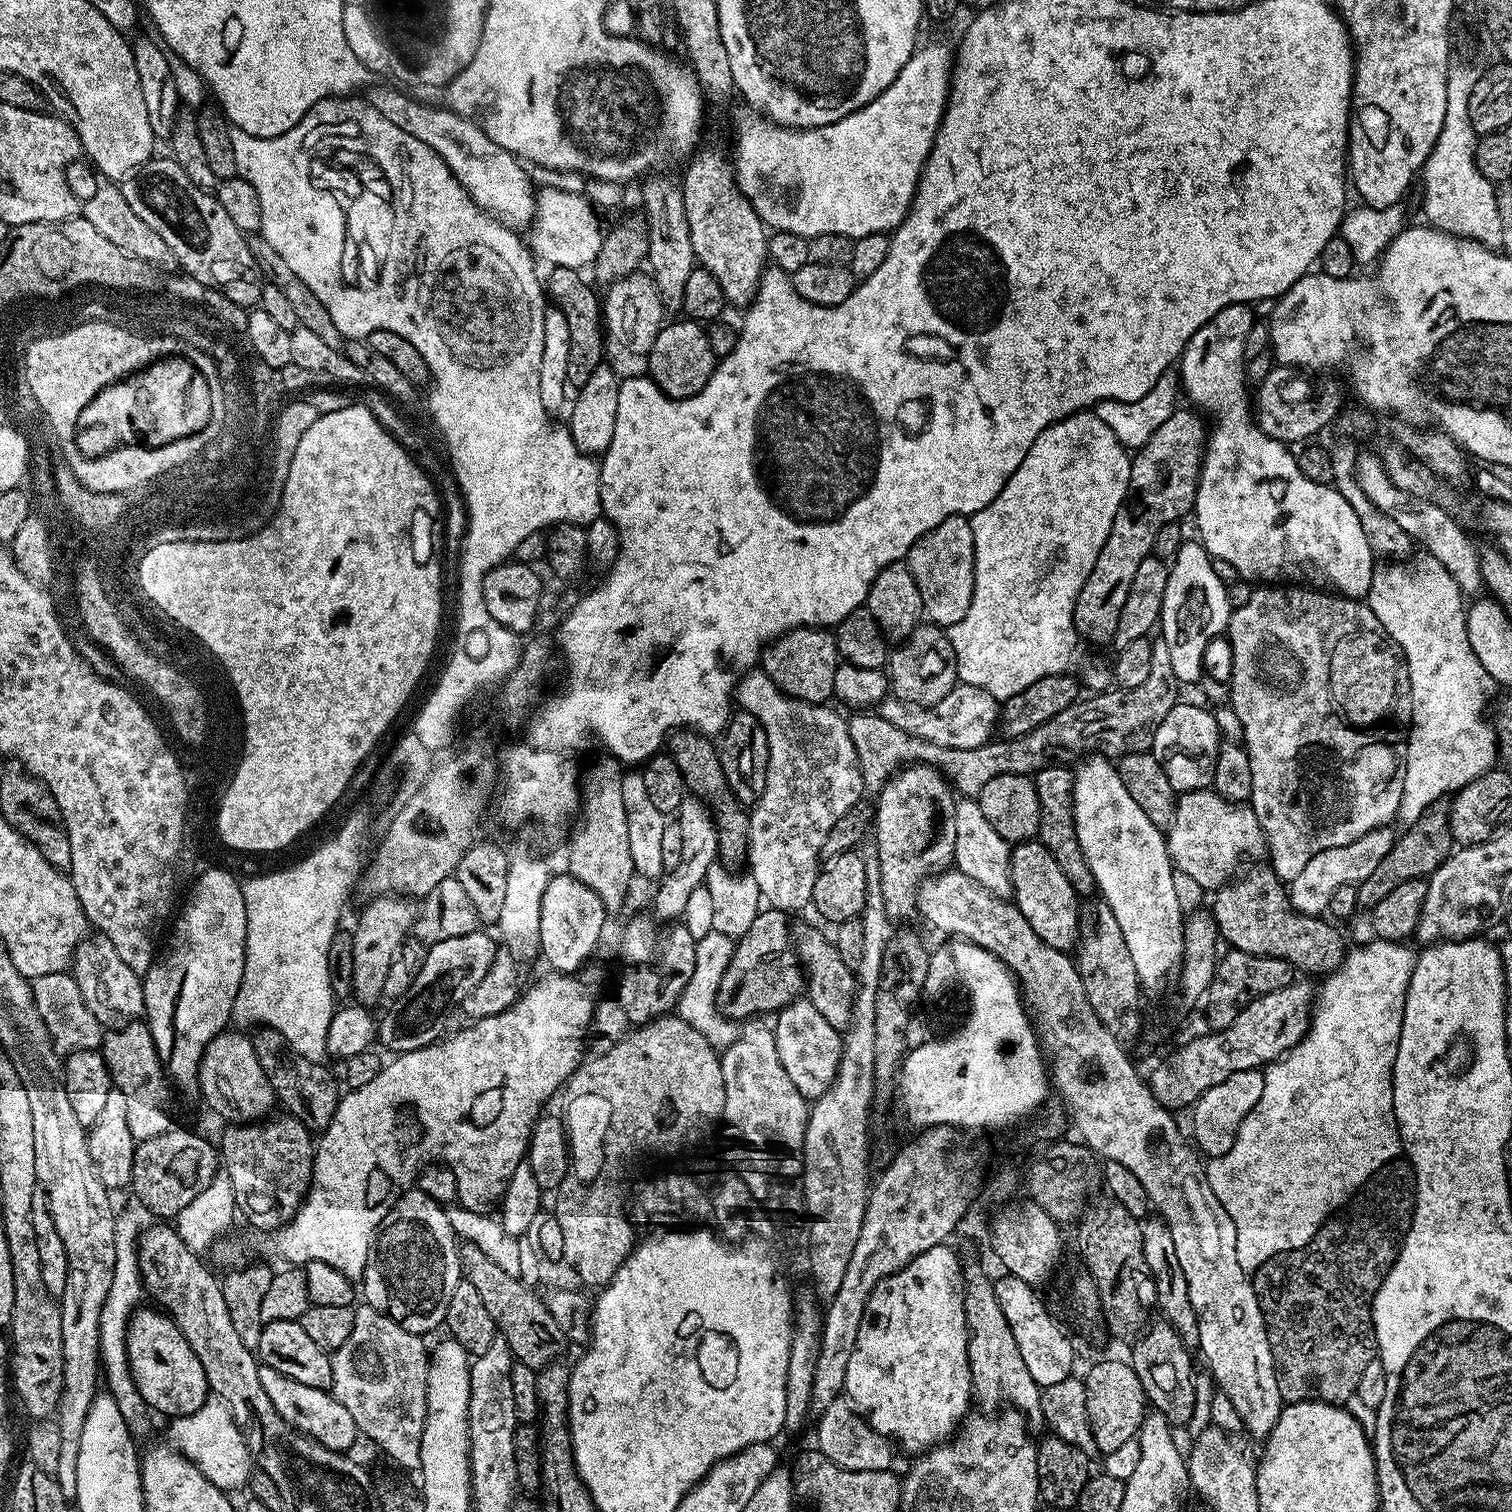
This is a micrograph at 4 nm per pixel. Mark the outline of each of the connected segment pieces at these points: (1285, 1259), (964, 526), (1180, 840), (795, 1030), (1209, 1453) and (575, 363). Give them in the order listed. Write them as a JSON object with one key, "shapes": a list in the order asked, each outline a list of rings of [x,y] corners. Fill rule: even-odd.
{"shapes":[[[[1397,1158],[1390,1167],[1381,1168],[1374,1180],[1380,1185],[1369,1196],[1357,1195],[1347,1211],[1325,1220],[1309,1244],[1270,1258],[1251,1277],[1276,1363],[1280,1398],[1285,1403],[1321,1400],[1327,1404],[1344,1406],[1356,1394],[1366,1366],[1370,1366],[1370,1362],[1377,1357],[1377,1352],[1366,1352],[1376,1350],[1376,1346],[1358,1342],[1358,1328],[1370,1326],[1366,1322],[1371,1320],[1362,1322],[1362,1298],[1360,1294],[1352,1294],[1352,1288],[1354,1280],[1356,1284],[1358,1280],[1362,1280],[1362,1260],[1368,1254],[1397,1254],[1397,1250],[1404,1245],[1416,1209],[1416,1170],[1407,1159]]],[[[951,516],[938,522],[938,526],[934,526],[934,530],[922,534],[912,543],[906,563],[910,574],[914,574],[918,594],[922,594],[924,616],[931,623],[947,630],[958,622],[962,622],[962,618],[966,618],[966,610],[970,610],[970,602],[974,594],[974,530],[969,517]]],[[[1203,788],[1197,792],[1185,792],[1177,799],[1176,813],[1166,829],[1168,853],[1172,859],[1173,869],[1190,874],[1198,885],[1205,890],[1219,890],[1237,875],[1240,863],[1244,859],[1256,862],[1268,850],[1268,839],[1264,837],[1262,826],[1253,814],[1251,807],[1240,802],[1224,800],[1214,790]]],[[[807,998],[787,1004],[775,1013],[774,1020],[778,1059],[782,1061],[786,1074],[790,1074],[790,1082],[798,1086],[805,1100],[815,1102],[836,1080],[844,1045],[841,1033],[818,1014]]],[[[1209,1426],[1191,1441],[1192,1453],[1189,1451],[1186,1456],[1188,1479],[1194,1492],[1196,1488],[1202,1499],[1224,1508],[1230,1507],[1232,1500],[1251,1501],[1256,1495],[1256,1464],[1232,1440],[1235,1439],[1221,1428]]],[[[552,268],[549,271],[547,280],[546,276],[546,292],[552,295],[551,303],[562,310],[562,314],[566,316],[566,322],[570,326],[570,358],[566,361],[566,374],[568,375],[568,383],[572,386],[579,386],[586,382],[586,378],[590,378],[590,374],[594,374],[594,370],[605,359],[604,342],[606,343],[606,329],[602,323],[602,300],[598,295],[597,289],[591,283],[580,277],[581,273],[574,268]]]]}

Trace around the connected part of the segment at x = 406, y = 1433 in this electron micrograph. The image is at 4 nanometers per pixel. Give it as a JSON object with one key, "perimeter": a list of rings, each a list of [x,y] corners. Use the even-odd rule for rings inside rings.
{"perimeter":[[[361,1303],[354,1311],[354,1322],[350,1330],[350,1338],[338,1346],[332,1357],[332,1386],[334,1399],[342,1402],[346,1410],[350,1410],[350,1418],[354,1418],[357,1429],[364,1432],[393,1460],[404,1468],[412,1470],[420,1467],[420,1439],[422,1426],[426,1420],[426,1374],[428,1373],[429,1349],[417,1333],[406,1330],[389,1316],[383,1316],[369,1304]]]}

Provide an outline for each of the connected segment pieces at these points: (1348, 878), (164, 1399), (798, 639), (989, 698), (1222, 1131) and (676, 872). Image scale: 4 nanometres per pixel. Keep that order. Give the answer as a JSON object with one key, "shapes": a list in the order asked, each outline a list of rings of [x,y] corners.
{"shapes":[[[[1388,826],[1376,828],[1358,838],[1358,842],[1350,842],[1350,846],[1334,846],[1330,850],[1322,850],[1322,854],[1314,854],[1314,858],[1306,862],[1302,874],[1298,874],[1298,878],[1290,881],[1287,893],[1293,908],[1302,916],[1323,917],[1338,886],[1347,884],[1359,886],[1363,880],[1370,878],[1370,874],[1374,874],[1378,862],[1382,862],[1382,858],[1386,858],[1386,854],[1392,849],[1394,832],[1390,829]]],[[[141,1306],[128,1319],[126,1350],[134,1374],[134,1386],[138,1386],[138,1394],[142,1394],[153,1413],[161,1412],[167,1418],[194,1414],[194,1410],[210,1398],[202,1362],[171,1317],[164,1310],[152,1308]]],[[[792,628],[771,641],[758,661],[781,692],[807,704],[822,704],[833,699],[834,674],[840,663],[836,637],[827,628]]],[[[957,683],[954,690],[942,701],[930,707],[918,707],[904,703],[896,697],[887,697],[878,706],[878,715],[891,722],[900,730],[924,738],[938,746],[947,746],[955,750],[974,750],[993,739],[998,728],[1001,705],[995,696],[978,686]]],[[[1259,1068],[1254,1070],[1238,1070],[1238,1074],[1230,1074],[1226,1082],[1218,1082],[1218,1086],[1210,1086],[1206,1094],[1202,1094],[1197,1100],[1192,1112],[1191,1139],[1195,1147],[1205,1157],[1215,1158],[1226,1154],[1230,1146],[1234,1146],[1234,1138],[1250,1110],[1258,1106],[1258,1098],[1262,1098],[1262,1086],[1264,1085],[1264,1073]]],[[[692,794],[685,795],[684,801],[680,803],[678,823],[682,830],[682,858],[678,866],[671,868],[659,881],[660,889],[656,892],[655,915],[665,916],[668,922],[683,917],[684,907],[690,894],[701,888],[707,878],[707,868],[718,860],[719,838],[716,833],[716,823],[709,805],[703,799]]]]}

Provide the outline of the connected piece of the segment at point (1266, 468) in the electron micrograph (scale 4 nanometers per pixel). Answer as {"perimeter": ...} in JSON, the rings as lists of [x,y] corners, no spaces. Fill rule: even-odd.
{"perimeter":[[[1246,304],[1226,306],[1226,310],[1222,310],[1219,316],[1212,318],[1206,326],[1202,326],[1202,330],[1198,330],[1192,335],[1190,342],[1184,347],[1184,352],[1178,361],[1179,383],[1182,385],[1183,395],[1188,395],[1189,401],[1187,400],[1187,403],[1195,406],[1204,414],[1216,412],[1216,425],[1213,428],[1211,425],[1210,435],[1206,440],[1204,459],[1200,470],[1200,481],[1196,491],[1194,517],[1196,516],[1196,528],[1200,531],[1198,539],[1213,560],[1230,562],[1230,566],[1234,566],[1234,570],[1238,570],[1241,580],[1249,582],[1300,582],[1303,581],[1300,579],[1304,575],[1308,575],[1313,580],[1309,580],[1313,585],[1323,586],[1325,589],[1341,596],[1349,598],[1367,597],[1374,571],[1374,565],[1372,565],[1374,553],[1370,542],[1366,542],[1366,533],[1362,531],[1362,522],[1358,522],[1358,514],[1354,514],[1354,506],[1350,506],[1350,502],[1346,502],[1346,498],[1342,498],[1342,494],[1338,494],[1338,490],[1333,488],[1331,484],[1319,485],[1318,482],[1312,482],[1310,478],[1302,474],[1296,461],[1296,456],[1292,452],[1291,454],[1288,453],[1290,452],[1289,445],[1268,437],[1259,428],[1254,419],[1254,412],[1250,407],[1250,392],[1248,396],[1248,388],[1244,385],[1244,380],[1246,381],[1246,363],[1243,358],[1243,346],[1245,345],[1246,336],[1250,333],[1254,323],[1252,311],[1253,309]]]}

